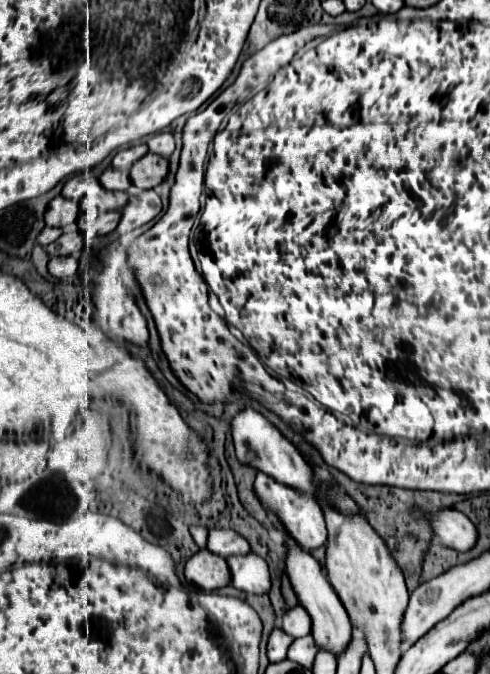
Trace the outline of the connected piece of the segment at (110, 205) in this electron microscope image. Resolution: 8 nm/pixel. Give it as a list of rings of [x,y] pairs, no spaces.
[[[108,191],[102,201],[102,209],[122,209],[128,203],[130,195],[126,191]]]

